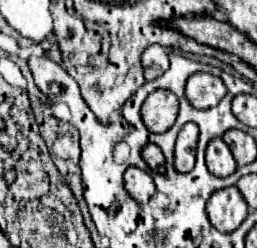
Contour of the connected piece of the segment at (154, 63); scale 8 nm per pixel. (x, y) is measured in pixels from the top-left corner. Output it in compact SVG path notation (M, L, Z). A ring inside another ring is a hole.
M151 45L143 51L141 57L143 69L145 69L145 79L153 81L159 75L163 75L169 69L169 59L167 59L167 49L161 45Z

